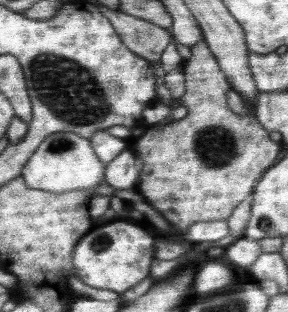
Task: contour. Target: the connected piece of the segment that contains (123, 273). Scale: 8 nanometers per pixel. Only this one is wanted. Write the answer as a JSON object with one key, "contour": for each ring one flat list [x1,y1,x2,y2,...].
{"contour":[[123,218,110,220,111,224,105,222,99,226,93,226,92,229,85,235,83,240,77,242,75,251,73,251,72,268,77,274,77,277,93,288,104,288,105,290,113,290,113,292,123,293,137,284,141,284,143,280,151,280,155,283,157,278,154,278,149,271,151,270,151,260,155,260,155,238,146,231,142,220,129,221]]}

